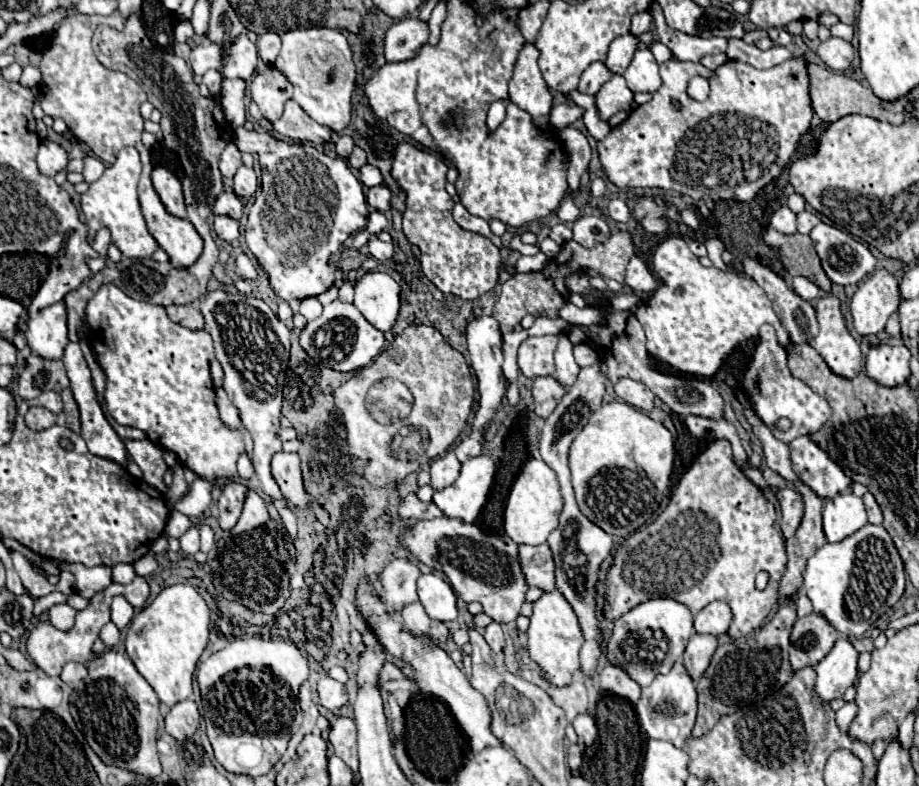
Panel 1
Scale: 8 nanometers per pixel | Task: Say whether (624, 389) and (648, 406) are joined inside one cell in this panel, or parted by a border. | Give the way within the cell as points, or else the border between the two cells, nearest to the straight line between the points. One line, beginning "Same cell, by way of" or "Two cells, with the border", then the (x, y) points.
Same cell, by way of (640, 396)

